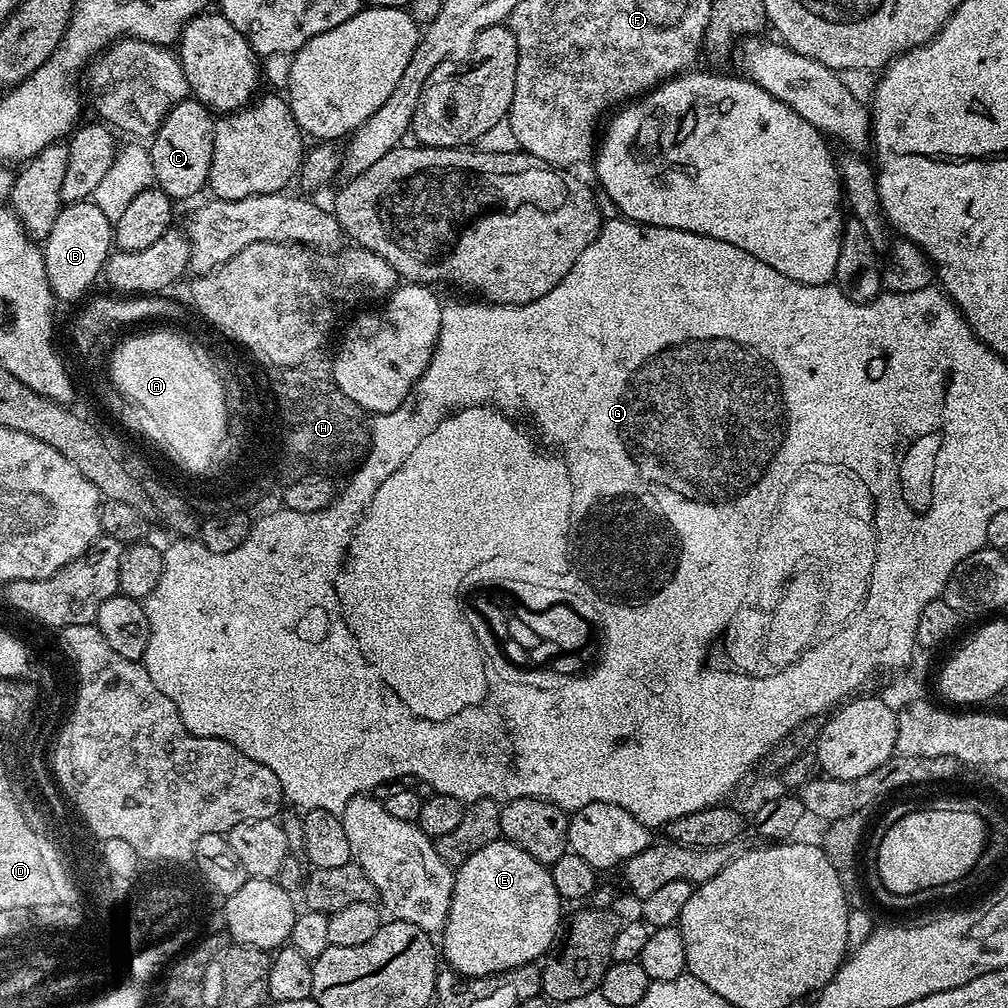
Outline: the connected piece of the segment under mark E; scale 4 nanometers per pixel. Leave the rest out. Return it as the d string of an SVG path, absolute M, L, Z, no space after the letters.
M501 838L490 842L490 846L482 846L482 850L474 850L474 854L470 854L470 858L466 858L466 862L462 862L462 866L455 869L452 901L448 911L448 920L444 923L442 933L442 939L444 939L444 948L442 944L443 959L444 956L448 959L447 967L451 971L469 978L473 976L496 976L499 972L509 972L511 968L517 968L523 964L536 964L556 940L556 931L560 929L562 919L560 907L562 907L562 901L558 890L554 890L554 878L545 865L538 863L534 858L530 858L530 854L526 854L526 850L514 846L509 840Z

